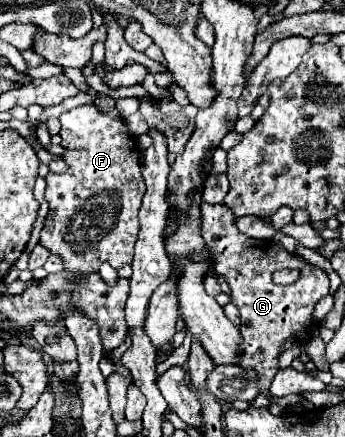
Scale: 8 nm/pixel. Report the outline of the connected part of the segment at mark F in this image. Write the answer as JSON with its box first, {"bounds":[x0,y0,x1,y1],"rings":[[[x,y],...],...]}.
{"bounds":[40,103,144,273],"rings":[[[94,103],[78,105],[60,115],[60,135],[66,147],[64,161],[68,163],[68,173],[46,175],[46,201],[50,203],[50,213],[46,225],[40,233],[40,243],[48,247],[54,255],[64,259],[64,269],[70,273],[94,273],[100,263],[110,263],[116,269],[132,263],[132,249],[138,237],[138,209],[144,197],[144,179],[140,173],[140,149],[136,139],[130,137],[124,119],[114,119],[96,109]]]}

